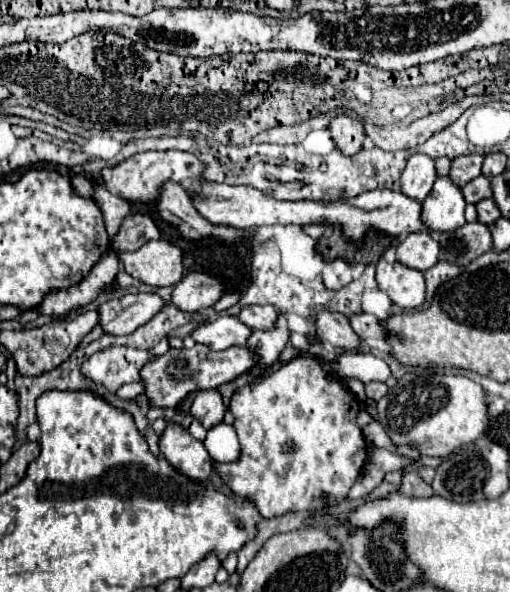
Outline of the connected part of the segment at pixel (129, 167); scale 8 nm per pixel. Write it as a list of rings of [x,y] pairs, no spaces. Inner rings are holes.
[[[168,149],[168,151],[144,151],[144,153],[128,157],[126,161],[122,161],[118,165],[104,167],[102,179],[104,179],[104,187],[110,189],[110,193],[114,193],[130,203],[154,203],[166,181],[174,181],[180,185],[184,181],[190,181],[192,185],[190,185],[190,189],[186,189],[186,193],[190,195],[190,199],[194,199],[196,195],[200,195],[200,189],[204,185],[204,177],[202,177],[204,171],[206,171],[206,163],[200,161],[194,153]]]

